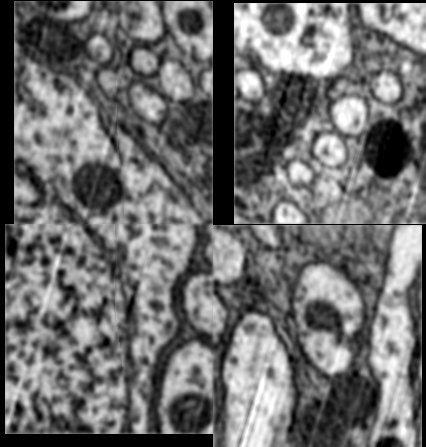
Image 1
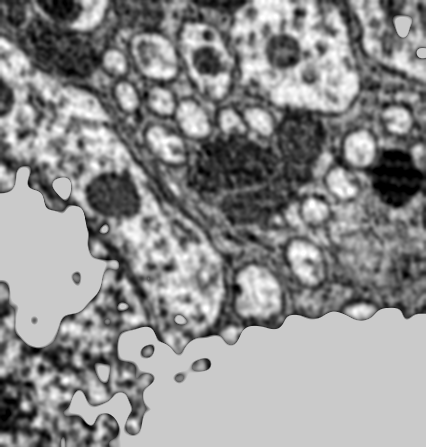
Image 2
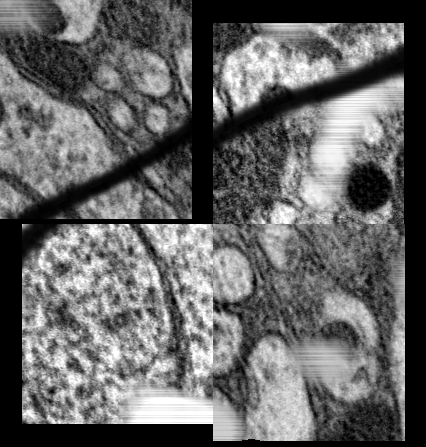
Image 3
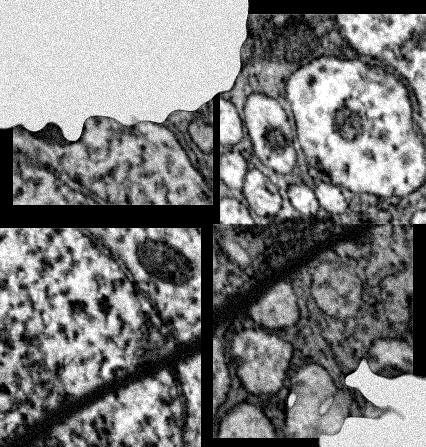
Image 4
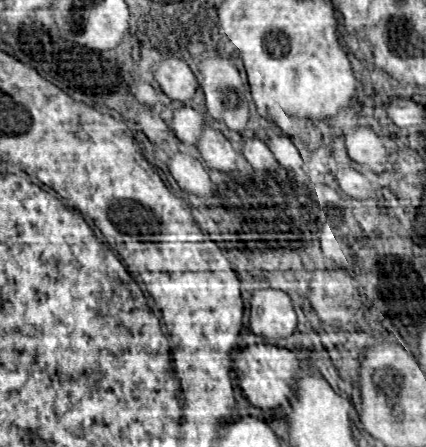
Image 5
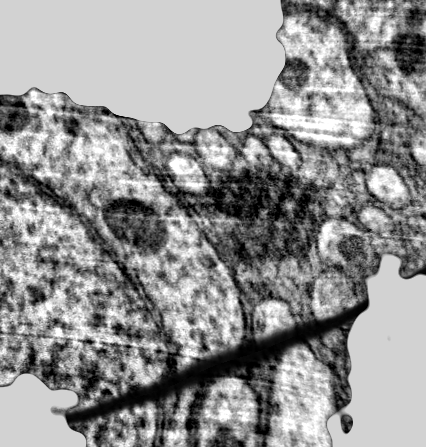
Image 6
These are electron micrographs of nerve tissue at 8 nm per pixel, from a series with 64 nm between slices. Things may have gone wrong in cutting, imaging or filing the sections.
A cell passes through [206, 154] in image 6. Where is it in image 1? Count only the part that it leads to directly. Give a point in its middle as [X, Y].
[175, 82]

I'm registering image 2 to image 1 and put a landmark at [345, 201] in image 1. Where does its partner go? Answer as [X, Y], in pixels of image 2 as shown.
[354, 231]

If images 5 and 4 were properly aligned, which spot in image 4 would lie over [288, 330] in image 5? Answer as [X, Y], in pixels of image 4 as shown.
[290, 322]

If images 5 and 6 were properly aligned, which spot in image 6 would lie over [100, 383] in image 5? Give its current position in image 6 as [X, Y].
[96, 384]

